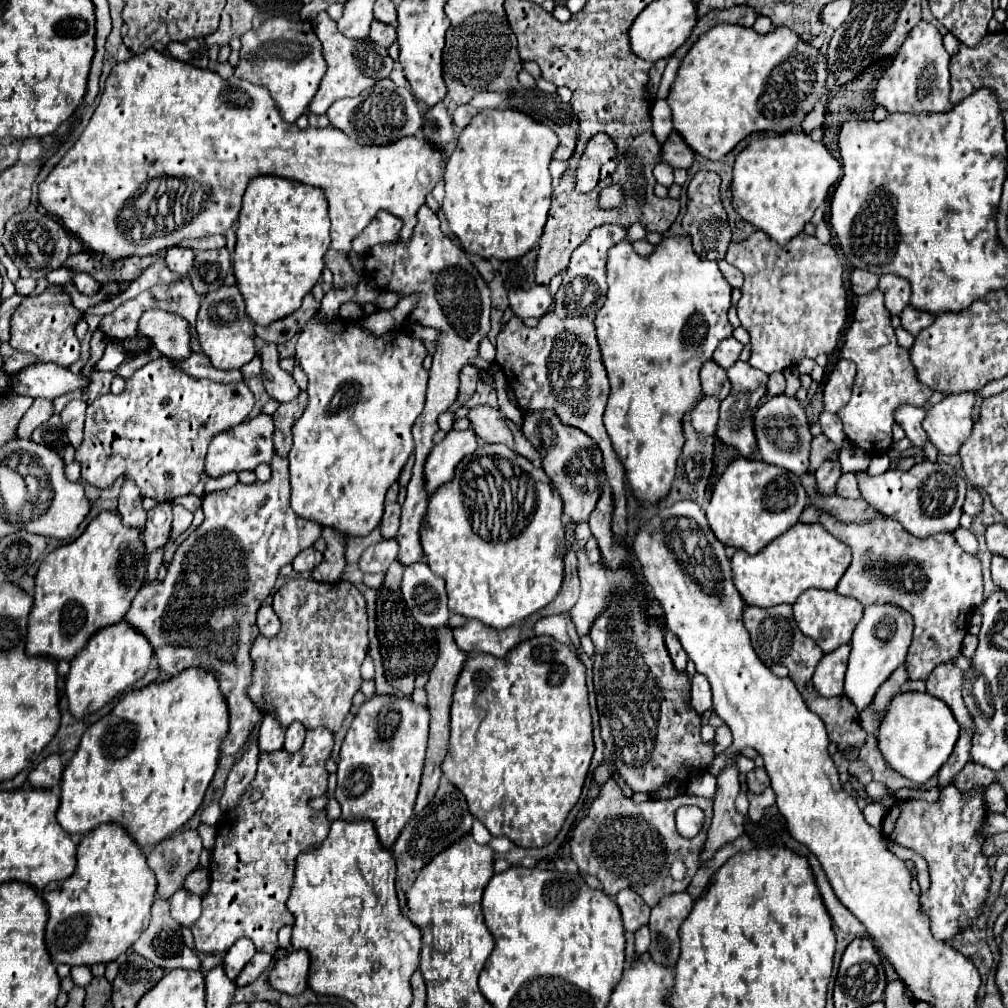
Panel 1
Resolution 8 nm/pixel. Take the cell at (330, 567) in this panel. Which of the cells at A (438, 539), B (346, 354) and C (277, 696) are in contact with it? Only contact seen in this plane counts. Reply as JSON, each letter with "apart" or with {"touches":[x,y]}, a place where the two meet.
{"A":"apart","B":{"touches":[336,530]},"C":{"touches":[324,582]}}

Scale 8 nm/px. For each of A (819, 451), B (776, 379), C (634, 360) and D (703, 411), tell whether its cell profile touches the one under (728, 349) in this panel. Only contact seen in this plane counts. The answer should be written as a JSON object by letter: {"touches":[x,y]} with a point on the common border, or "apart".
{"A":"apart","B":"apart","C":{"touches":[718,345]},"D":"apart"}

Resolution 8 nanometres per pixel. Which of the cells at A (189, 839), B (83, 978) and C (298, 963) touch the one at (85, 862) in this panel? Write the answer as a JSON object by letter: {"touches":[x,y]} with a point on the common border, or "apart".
{"A":{"touches":[153,873]},"B":{"touches":[80,965]},"C":"apart"}

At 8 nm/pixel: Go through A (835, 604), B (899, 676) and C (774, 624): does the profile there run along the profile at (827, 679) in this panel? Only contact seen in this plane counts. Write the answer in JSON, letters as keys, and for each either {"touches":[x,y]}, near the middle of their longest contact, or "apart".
{"A":{"touches":[837,648]},"B":"apart","C":{"touches":[813,674]}}

